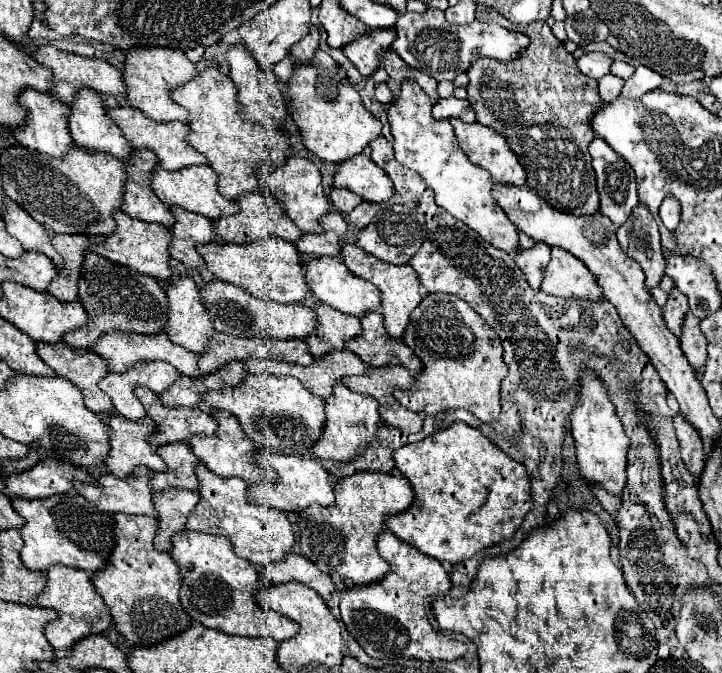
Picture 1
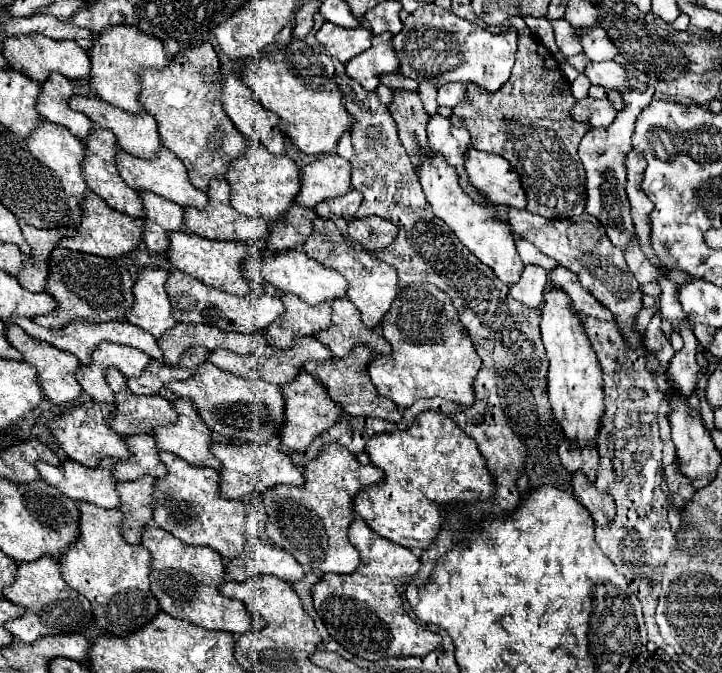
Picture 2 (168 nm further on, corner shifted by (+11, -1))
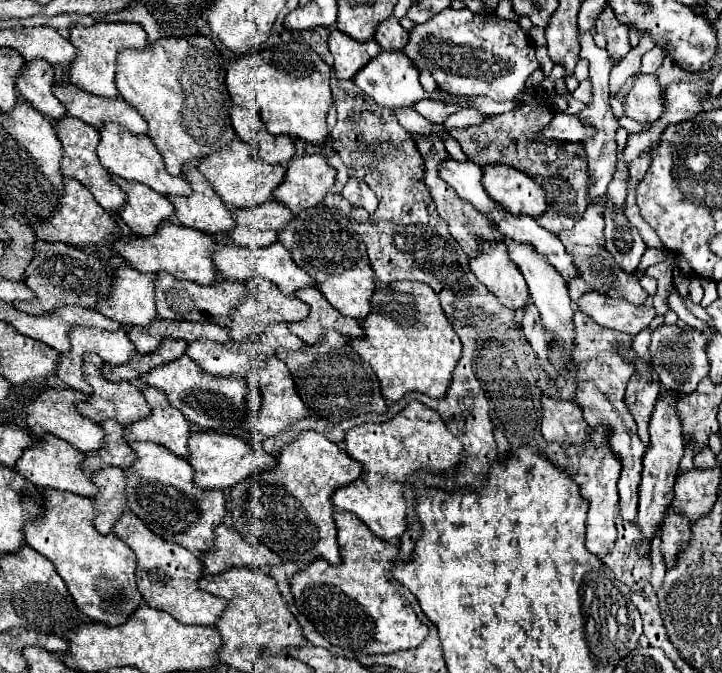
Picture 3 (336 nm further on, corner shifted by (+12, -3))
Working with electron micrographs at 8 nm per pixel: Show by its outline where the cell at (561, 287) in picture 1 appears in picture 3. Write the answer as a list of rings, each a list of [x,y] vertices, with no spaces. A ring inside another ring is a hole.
[[[588,292],[578,300],[578,308],[596,320],[604,328],[612,328],[630,336],[636,336],[648,328],[656,316],[652,306],[630,304],[622,298],[610,298],[606,294]]]

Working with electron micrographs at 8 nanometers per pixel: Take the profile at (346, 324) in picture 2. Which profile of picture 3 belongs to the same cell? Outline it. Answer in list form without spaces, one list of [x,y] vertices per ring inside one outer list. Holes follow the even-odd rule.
[[[318,288],[296,290],[294,296],[300,298],[302,302],[306,302],[310,308],[308,318],[304,318],[304,322],[288,324],[290,332],[296,334],[302,342],[318,344],[320,338],[328,330],[338,330],[346,338],[362,338],[364,336],[360,322],[356,318],[342,316],[334,306],[330,306],[330,302],[322,296],[322,292]]]

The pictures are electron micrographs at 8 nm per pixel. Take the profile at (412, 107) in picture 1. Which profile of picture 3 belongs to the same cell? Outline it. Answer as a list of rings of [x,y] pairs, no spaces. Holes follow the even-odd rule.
[[[498,242],[494,246],[482,244],[482,254],[472,258],[470,270],[504,306],[514,312],[520,312],[530,300],[528,284],[520,270],[510,262],[508,248]]]

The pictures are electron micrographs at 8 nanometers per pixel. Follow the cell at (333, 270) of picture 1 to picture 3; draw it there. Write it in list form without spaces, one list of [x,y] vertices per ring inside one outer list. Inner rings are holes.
[[[274,242],[272,246],[266,246],[266,248],[242,248],[242,246],[234,246],[234,244],[218,244],[214,246],[214,266],[218,270],[218,274],[226,280],[240,280],[240,282],[246,282],[248,278],[252,276],[262,276],[270,282],[274,282],[280,292],[292,296],[294,290],[298,288],[306,288],[306,286],[314,286],[312,282],[312,276],[308,276],[302,268],[298,268],[292,258],[290,258],[290,252],[280,244],[280,242]]]

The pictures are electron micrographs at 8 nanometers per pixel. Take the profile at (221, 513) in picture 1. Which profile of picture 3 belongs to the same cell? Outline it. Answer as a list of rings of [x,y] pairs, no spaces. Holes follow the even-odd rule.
[[[130,442],[136,460],[124,468],[128,478],[128,510],[134,512],[156,536],[180,544],[190,552],[206,552],[214,546],[214,528],[226,514],[220,490],[200,490],[192,480],[192,468],[184,458],[152,442]]]

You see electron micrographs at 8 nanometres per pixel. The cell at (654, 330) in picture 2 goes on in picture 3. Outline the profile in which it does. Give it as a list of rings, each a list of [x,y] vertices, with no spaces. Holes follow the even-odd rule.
[[[636,376],[630,378],[626,394],[624,394],[624,404],[626,404],[628,412],[634,416],[636,426],[638,426],[638,436],[646,448],[648,448],[648,440],[650,440],[648,422],[650,422],[658,396],[660,396],[660,382],[644,382]]]

